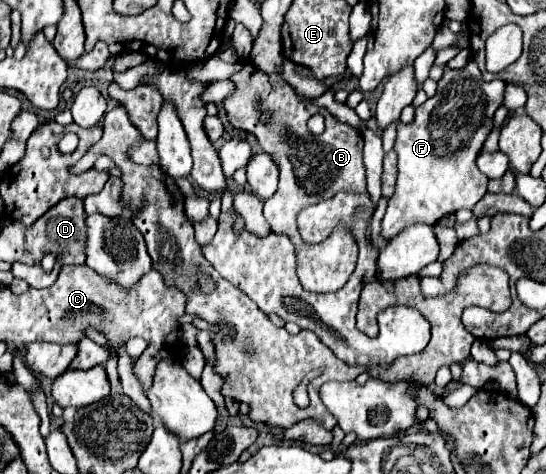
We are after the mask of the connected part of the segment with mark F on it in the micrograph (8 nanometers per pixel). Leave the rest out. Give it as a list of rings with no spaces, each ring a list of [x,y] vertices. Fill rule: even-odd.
[[[474,60],[472,64],[460,70],[452,70],[450,66],[444,66],[444,74],[438,80],[436,94],[416,108],[414,120],[410,124],[398,122],[398,138],[394,144],[394,150],[398,154],[398,182],[396,182],[396,192],[390,198],[388,210],[382,218],[382,236],[386,240],[394,238],[400,230],[404,230],[410,224],[416,222],[434,224],[448,212],[458,212],[462,208],[472,210],[476,202],[486,194],[488,180],[476,168],[476,156],[492,130],[494,112],[502,106],[504,88],[506,88],[504,82],[502,84],[484,82],[478,64]]]

